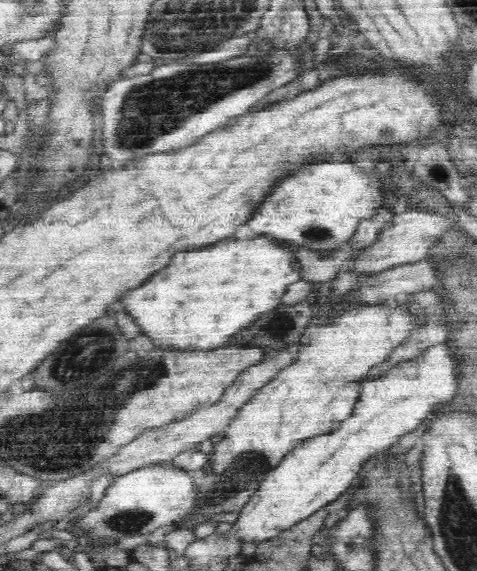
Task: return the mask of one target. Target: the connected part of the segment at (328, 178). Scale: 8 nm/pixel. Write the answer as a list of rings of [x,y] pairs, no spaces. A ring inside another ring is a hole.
[[[339,153],[311,155],[305,165],[279,177],[259,207],[251,211],[245,225],[258,236],[286,239],[294,245],[323,251],[350,241],[361,217],[373,213],[377,201],[382,205],[379,177],[367,177],[353,163],[339,161]]]

